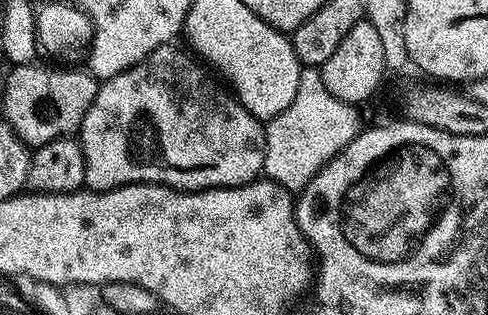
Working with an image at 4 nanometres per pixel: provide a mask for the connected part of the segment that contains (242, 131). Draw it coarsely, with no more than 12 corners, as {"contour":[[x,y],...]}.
{"contour":[[177,44],[104,79],[85,186],[265,169],[265,126]]}

